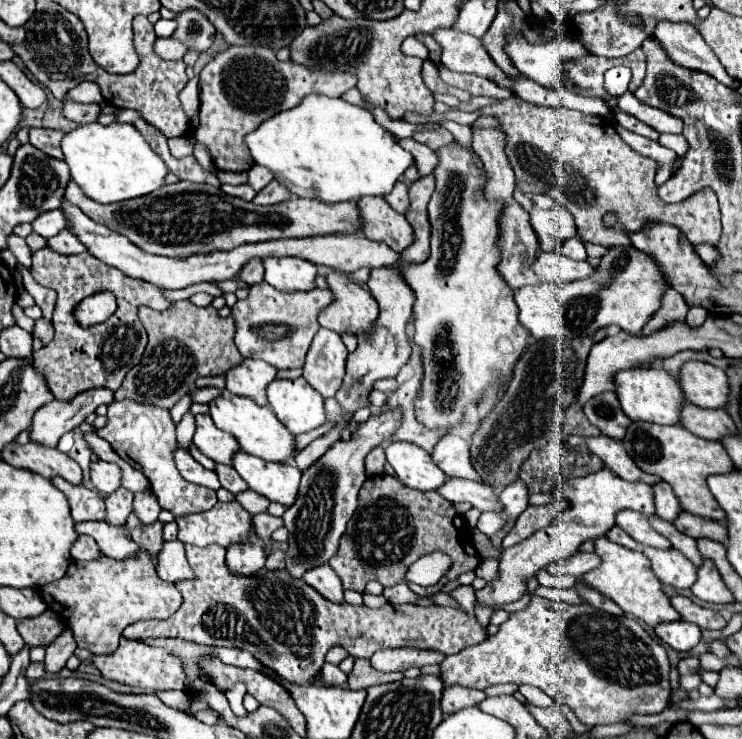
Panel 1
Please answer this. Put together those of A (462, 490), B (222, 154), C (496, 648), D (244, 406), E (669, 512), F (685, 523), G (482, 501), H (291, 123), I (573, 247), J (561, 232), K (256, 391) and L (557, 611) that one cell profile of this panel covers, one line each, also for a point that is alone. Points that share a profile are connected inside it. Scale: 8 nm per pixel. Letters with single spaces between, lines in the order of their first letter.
A G
B
C L
D
E
F
H
I
J
K

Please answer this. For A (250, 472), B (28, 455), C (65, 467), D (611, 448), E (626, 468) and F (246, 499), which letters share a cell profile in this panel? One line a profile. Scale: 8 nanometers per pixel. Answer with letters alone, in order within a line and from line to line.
A
B C
D E
F

